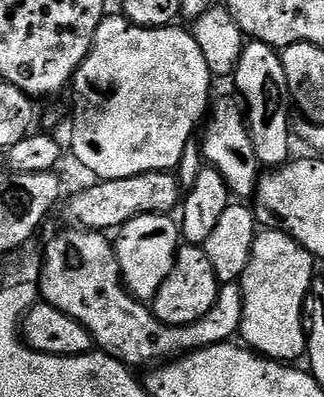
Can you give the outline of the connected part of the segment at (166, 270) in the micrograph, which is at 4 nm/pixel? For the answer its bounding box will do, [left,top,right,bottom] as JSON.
[116,213,180,303]

